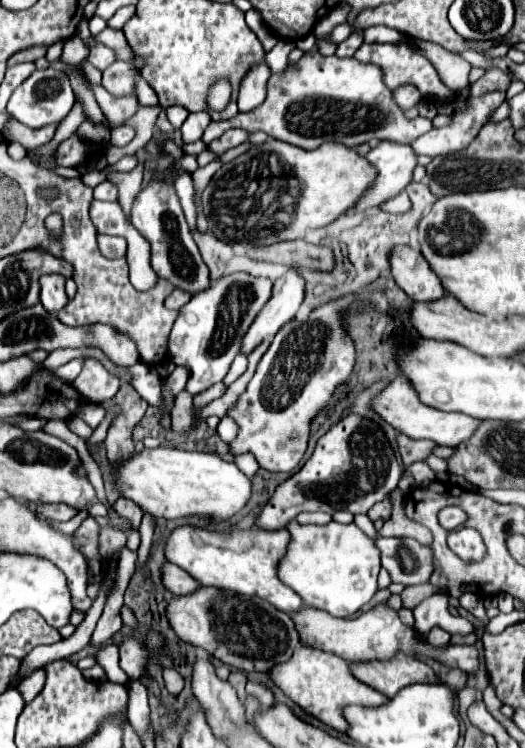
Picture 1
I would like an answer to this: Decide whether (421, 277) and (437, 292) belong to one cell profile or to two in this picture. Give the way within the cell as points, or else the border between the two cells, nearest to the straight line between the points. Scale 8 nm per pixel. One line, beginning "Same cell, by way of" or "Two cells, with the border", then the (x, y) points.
Same cell, by way of (430, 285)

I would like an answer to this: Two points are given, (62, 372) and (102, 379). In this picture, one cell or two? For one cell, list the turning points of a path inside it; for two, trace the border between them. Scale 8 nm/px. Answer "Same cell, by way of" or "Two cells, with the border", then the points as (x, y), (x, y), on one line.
Two cells, with the border (72, 383), (78, 377), (78, 374), (80, 374), (80, 372), (82, 371), (84, 362), (87, 360), (87, 358)

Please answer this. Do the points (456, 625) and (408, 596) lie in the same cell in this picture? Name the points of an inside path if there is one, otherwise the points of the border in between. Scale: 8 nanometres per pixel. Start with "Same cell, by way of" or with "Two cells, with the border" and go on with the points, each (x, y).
Two cells, with the border (413, 611), (422, 600), (429, 598), (432, 594), (443, 591)

